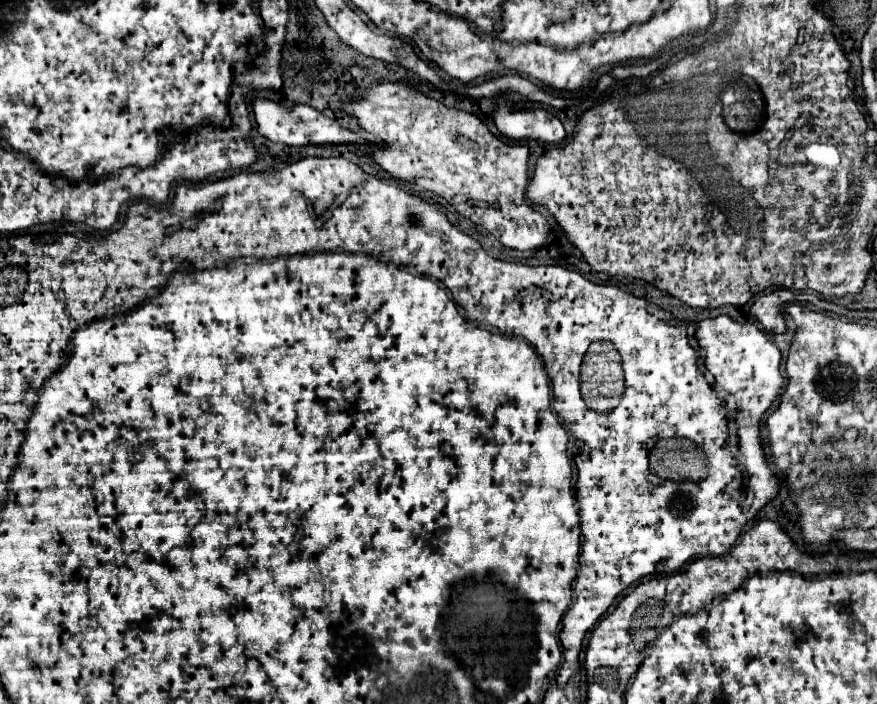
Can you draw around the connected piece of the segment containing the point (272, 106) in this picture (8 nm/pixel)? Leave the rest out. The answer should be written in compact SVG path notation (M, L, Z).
M254 99L252 101L252 109L254 109L254 117L258 123L258 133L264 135L270 141L278 141L284 145L292 145L292 147L302 147L302 145L342 145L348 143L346 137L346 129L342 129L334 119L318 113L312 107L306 105L296 105L294 109L286 109L282 105L278 105L276 101L268 101L268 99Z

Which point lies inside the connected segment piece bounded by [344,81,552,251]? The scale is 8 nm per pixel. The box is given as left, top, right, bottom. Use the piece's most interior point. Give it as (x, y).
(450, 152)

